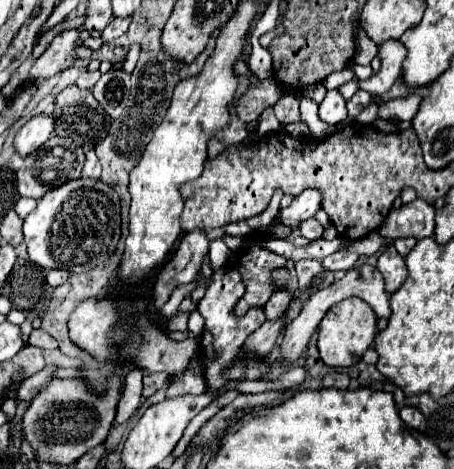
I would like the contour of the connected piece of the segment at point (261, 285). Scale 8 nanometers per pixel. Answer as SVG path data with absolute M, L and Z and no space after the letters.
M248 239L248 243L232 255L232 267L240 271L246 285L244 297L234 307L234 315L238 317L242 317L252 307L266 305L274 293L270 285L270 273L272 269L286 265L286 257L268 251L264 245L258 245L262 241L266 239Z

